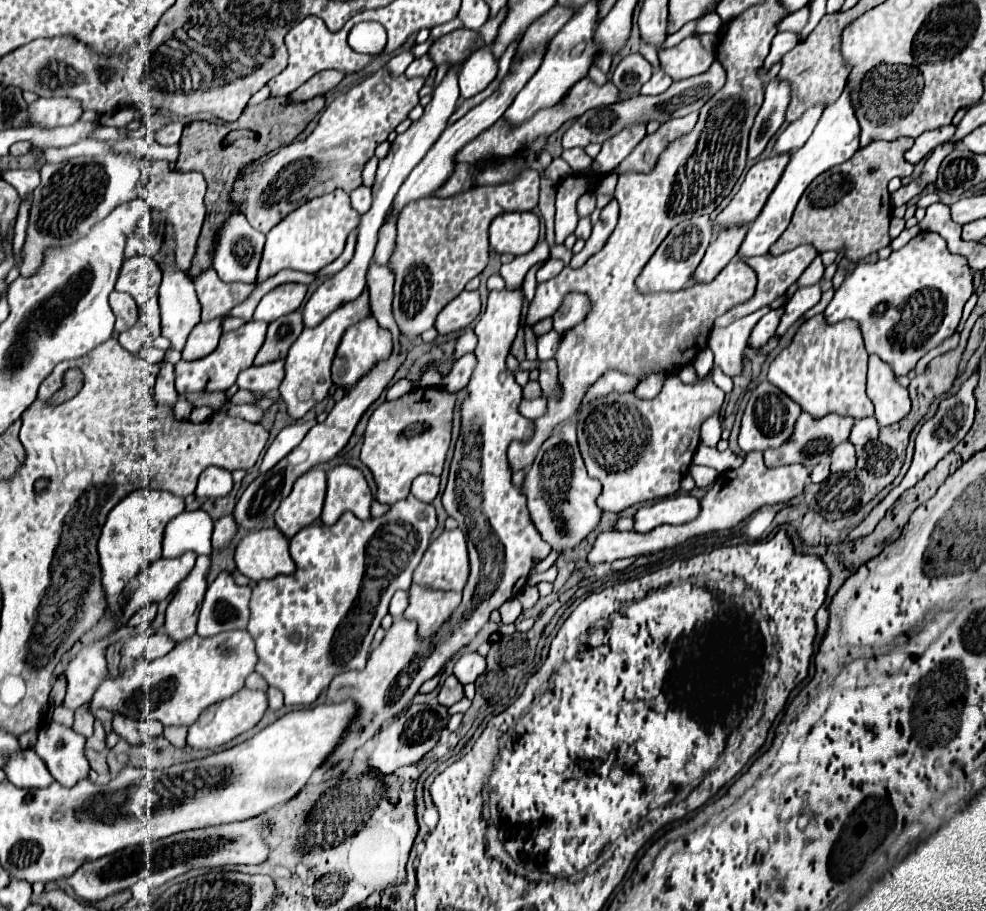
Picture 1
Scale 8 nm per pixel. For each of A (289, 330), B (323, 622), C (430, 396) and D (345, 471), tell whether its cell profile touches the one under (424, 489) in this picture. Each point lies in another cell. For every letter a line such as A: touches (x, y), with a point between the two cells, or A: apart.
A: apart
B: touches (419, 499)
C: touches (419, 475)
D: apart

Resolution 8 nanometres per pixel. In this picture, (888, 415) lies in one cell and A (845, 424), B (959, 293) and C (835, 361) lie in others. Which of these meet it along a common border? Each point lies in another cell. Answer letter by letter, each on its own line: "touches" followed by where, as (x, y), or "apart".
A: apart
B: touches (885, 362)
C: touches (865, 386)

